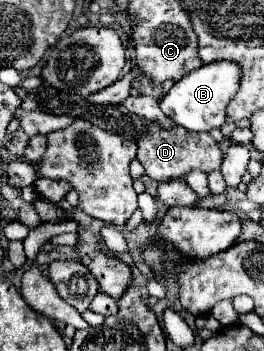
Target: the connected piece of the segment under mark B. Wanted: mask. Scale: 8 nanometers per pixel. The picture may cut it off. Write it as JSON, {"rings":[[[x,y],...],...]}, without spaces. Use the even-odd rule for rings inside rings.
{"rings":[[[216,61],[202,65],[182,77],[160,101],[160,109],[176,123],[188,131],[212,131],[224,125],[226,105],[232,101],[240,85],[240,65],[232,61]]]}

